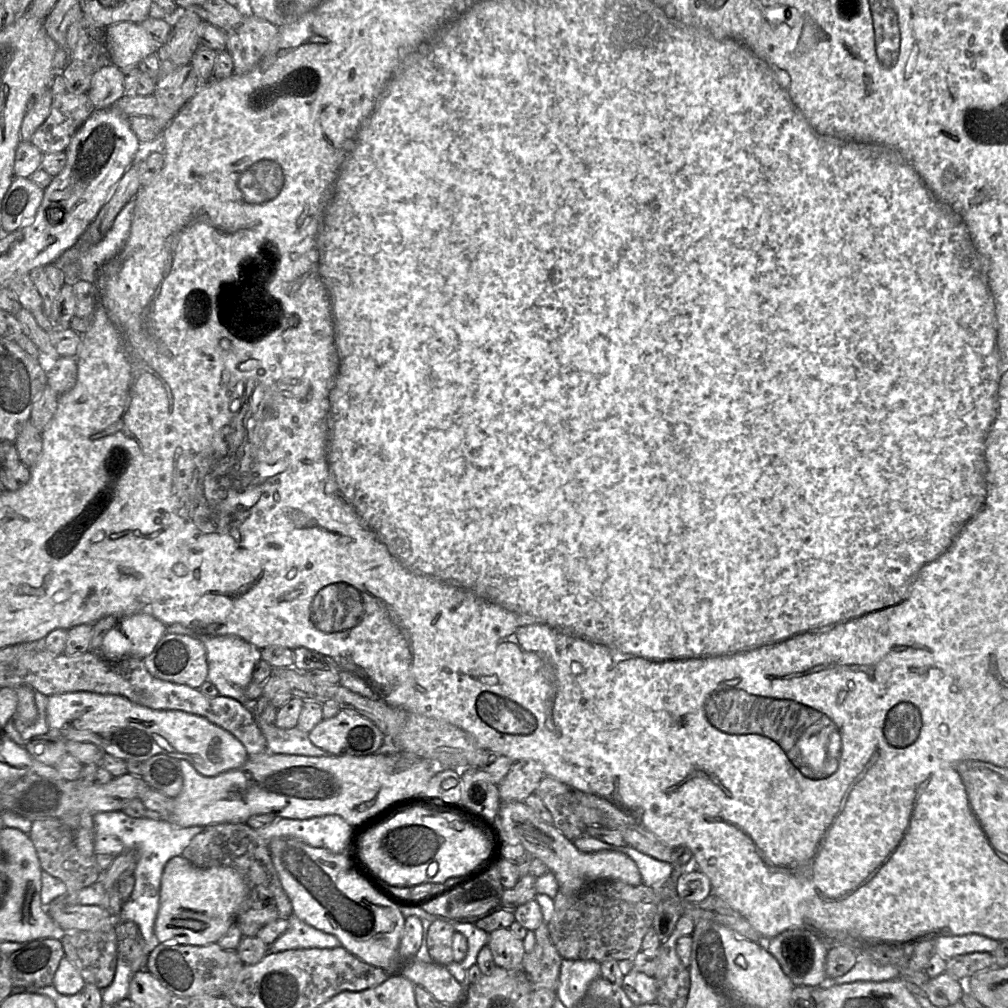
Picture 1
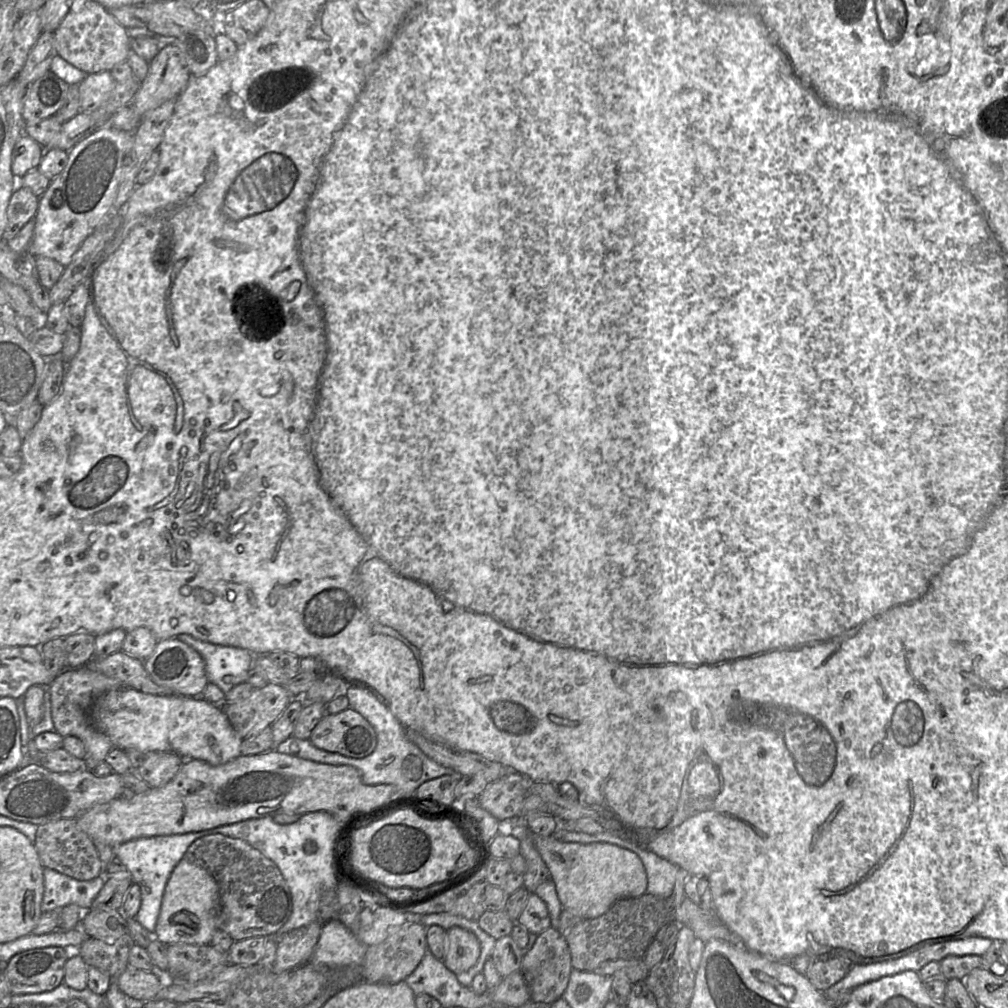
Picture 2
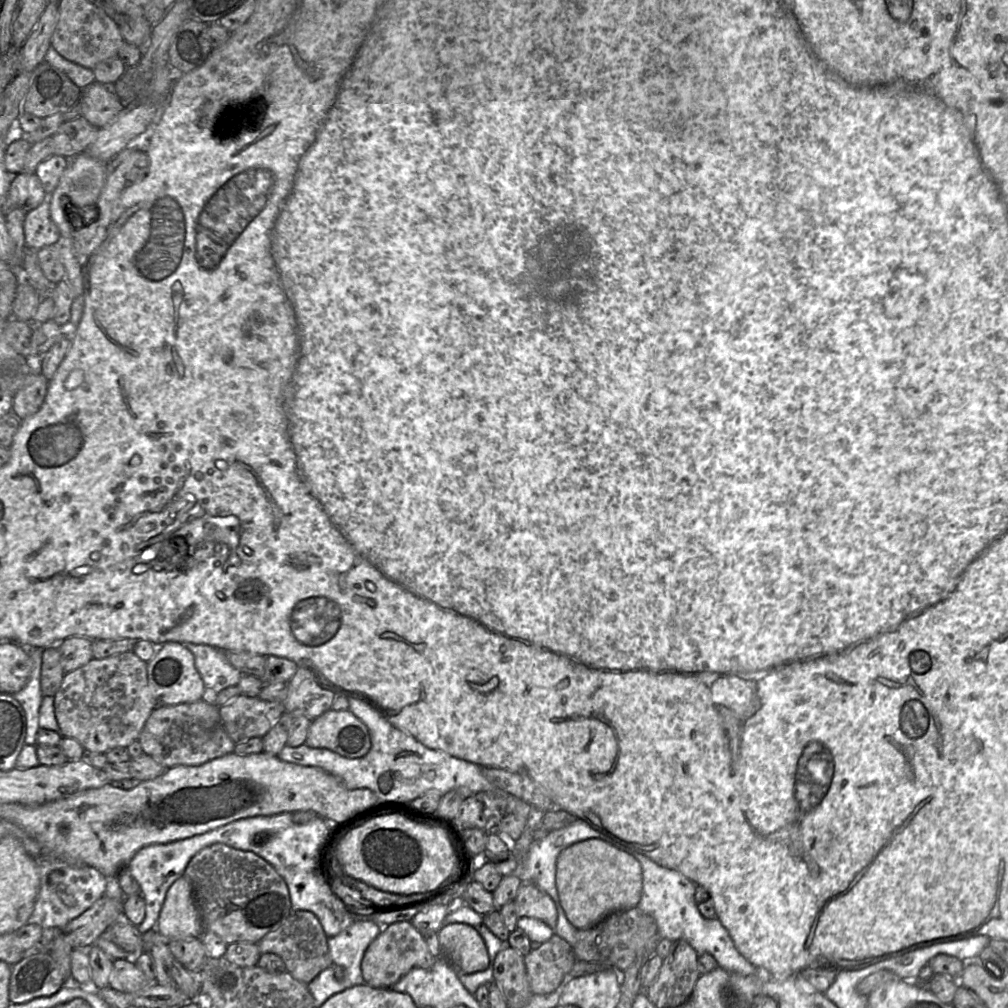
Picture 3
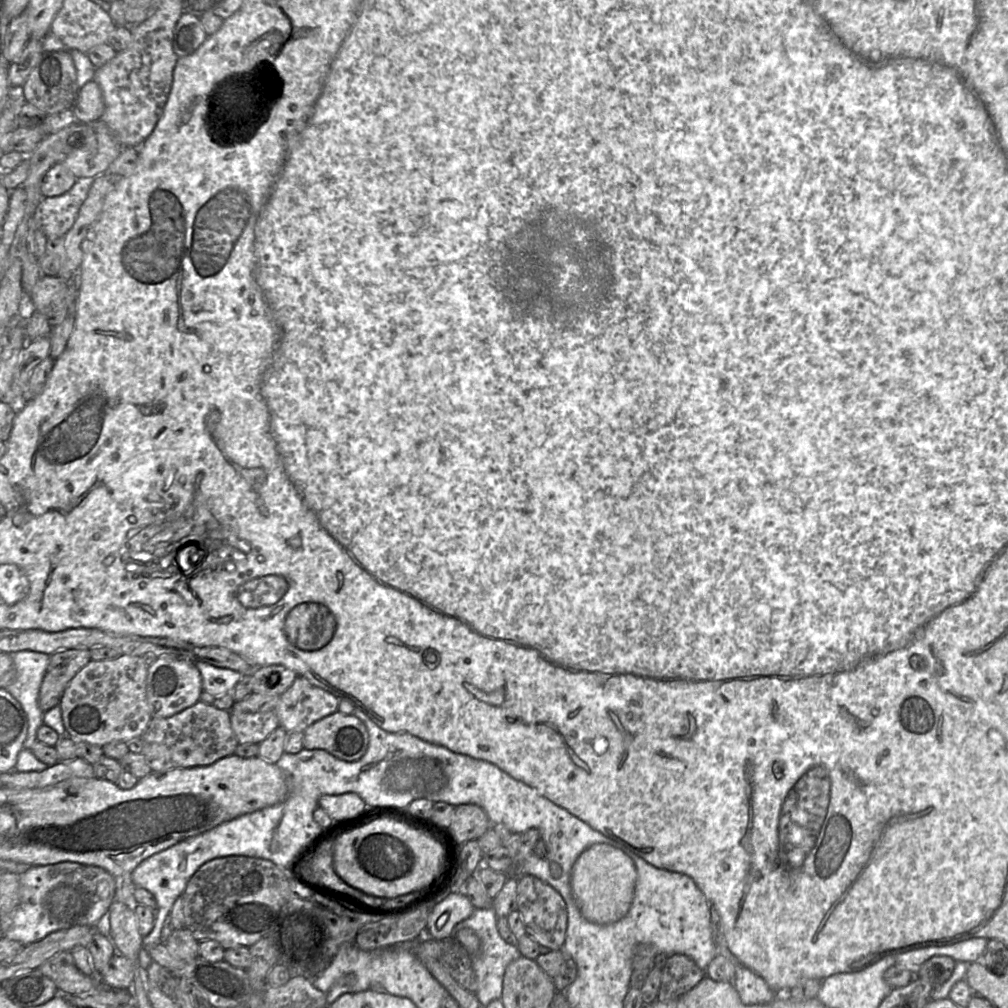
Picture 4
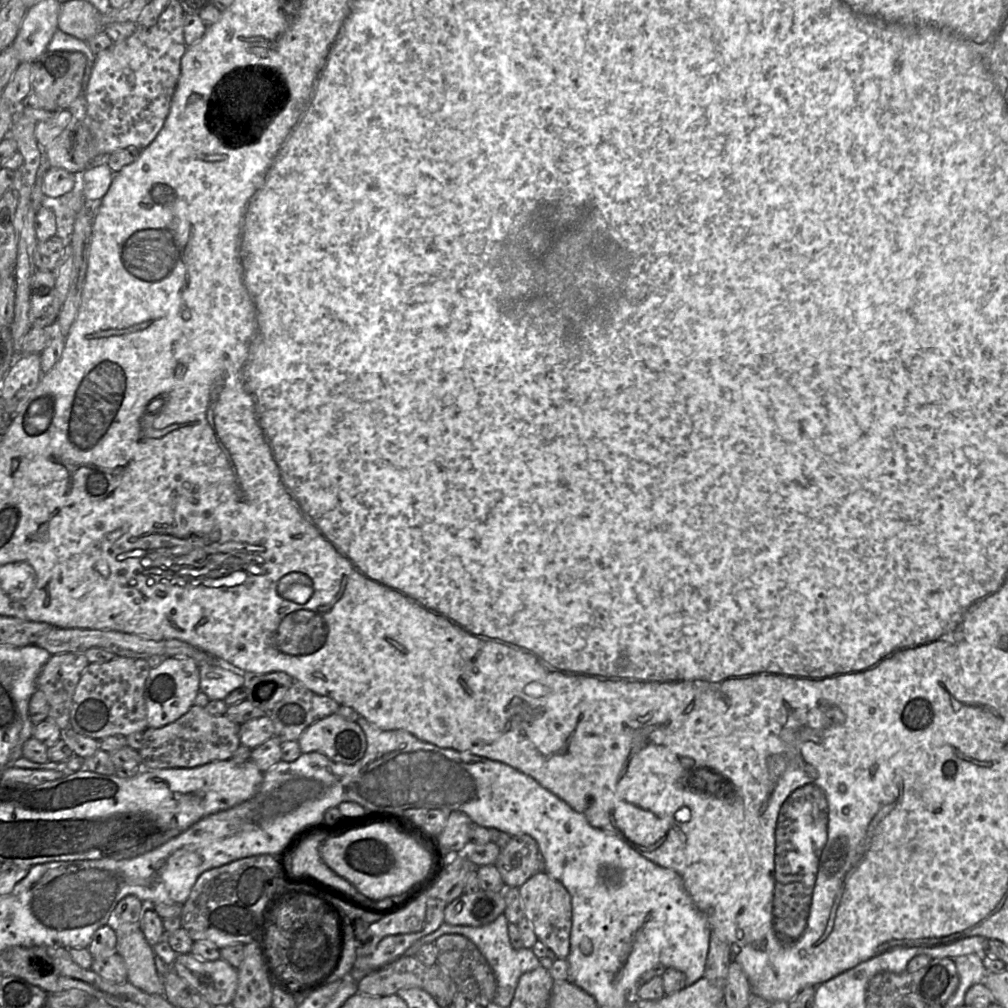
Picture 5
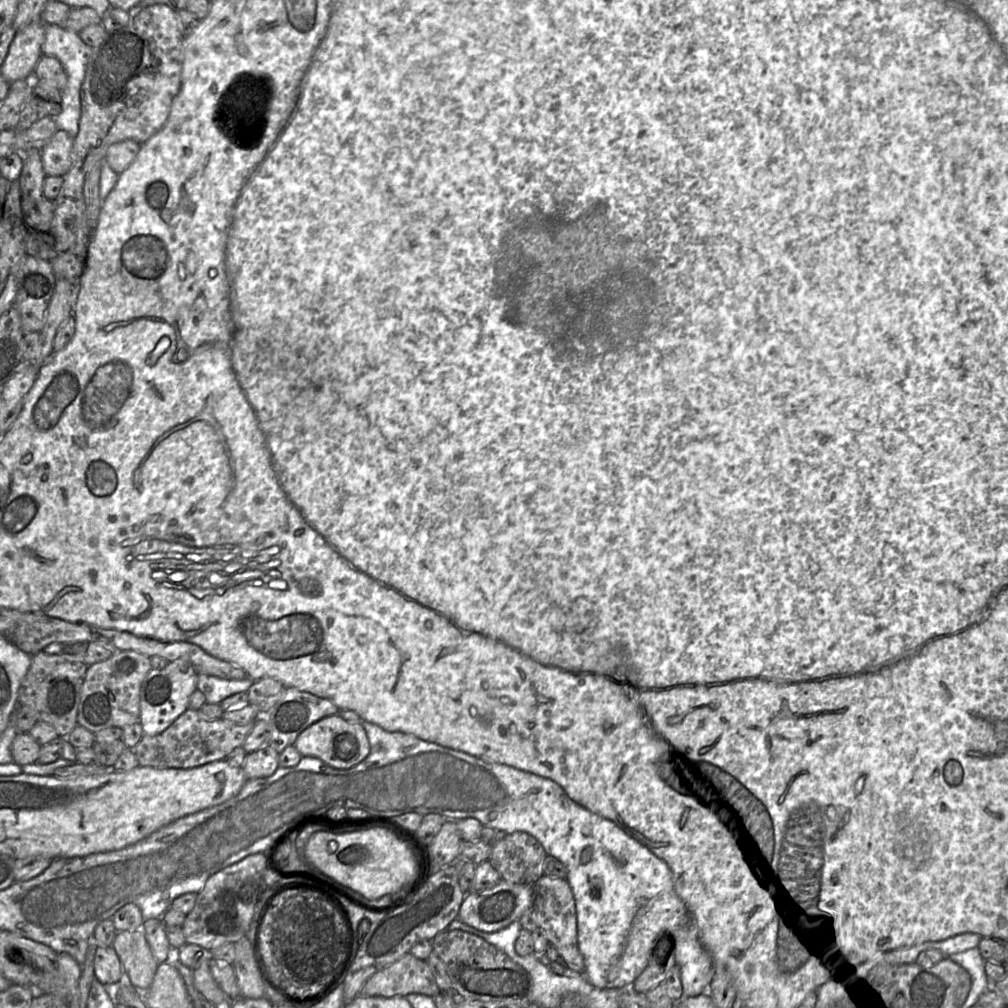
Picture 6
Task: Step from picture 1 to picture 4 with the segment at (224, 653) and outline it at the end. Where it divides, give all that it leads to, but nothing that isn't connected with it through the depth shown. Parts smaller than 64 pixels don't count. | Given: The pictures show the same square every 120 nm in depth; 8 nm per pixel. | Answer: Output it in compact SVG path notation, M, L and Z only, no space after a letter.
M196 661L195 665L201 674L202 689L215 698L230 693L242 676L238 671L216 667L203 661Z

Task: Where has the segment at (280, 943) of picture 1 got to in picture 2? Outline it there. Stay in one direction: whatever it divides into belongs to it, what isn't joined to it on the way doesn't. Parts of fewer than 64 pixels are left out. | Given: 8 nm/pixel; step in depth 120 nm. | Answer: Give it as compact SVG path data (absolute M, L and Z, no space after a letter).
M329 920L322 926L310 961L328 967L362 966L366 950L343 923Z

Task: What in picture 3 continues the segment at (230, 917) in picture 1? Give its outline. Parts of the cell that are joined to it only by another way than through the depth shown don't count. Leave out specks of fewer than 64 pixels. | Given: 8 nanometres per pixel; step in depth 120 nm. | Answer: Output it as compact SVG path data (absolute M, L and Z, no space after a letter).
M184 876L178 878L167 891L157 931L168 940L200 938L204 933L192 886Z

